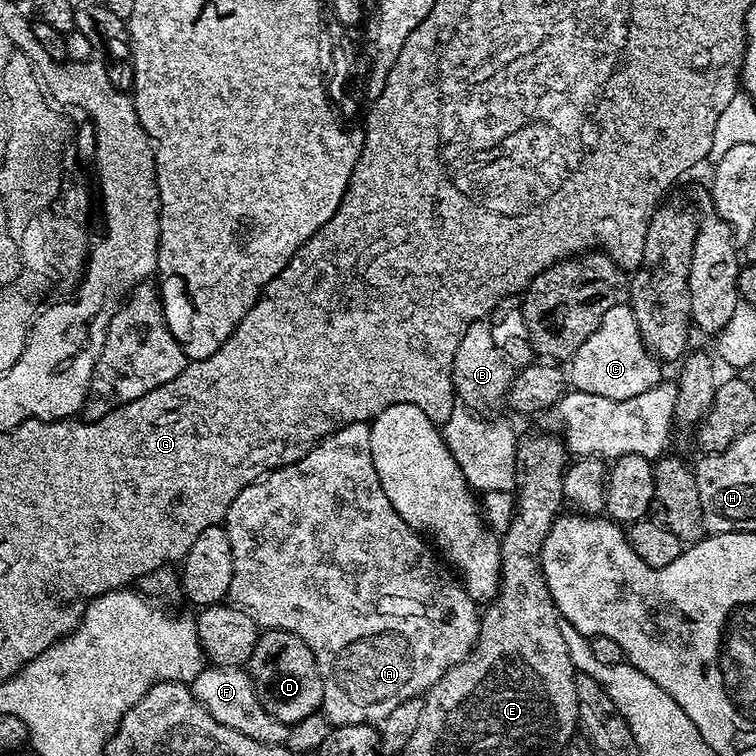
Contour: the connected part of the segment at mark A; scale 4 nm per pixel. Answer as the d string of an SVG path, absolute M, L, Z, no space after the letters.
M367 423L348 424L339 428L298 462L287 464L277 472L269 472L264 479L255 480L250 486L246 486L246 490L242 490L238 498L234 498L230 510L224 515L222 527L230 538L230 550L234 558L234 578L230 578L227 603L235 604L243 612L250 614L250 618L254 618L261 629L289 632L302 638L302 642L310 646L316 659L316 669L322 678L322 715L333 726L345 728L351 724L379 725L386 714L390 714L390 710L394 710L402 702L423 697L429 688L436 685L438 678L446 674L448 668L458 666L476 645L480 633L481 609L470 598L463 583L445 567L441 557L430 547L429 541L415 532L400 517L398 510L394 510L394 506L390 506L390 498L386 498L386 490L382 490L382 482L378 482L378 470L374 470L370 454L370 427Z

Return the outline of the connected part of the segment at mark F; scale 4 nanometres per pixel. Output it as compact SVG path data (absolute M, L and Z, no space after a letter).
M206 666L198 678L191 682L191 690L200 703L222 726L254 738L254 742L283 745L288 738L289 725L278 722L262 706L256 689L252 686L252 677L244 668L218 668Z

